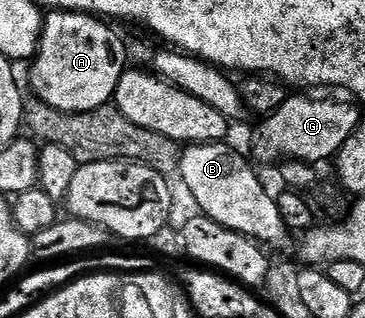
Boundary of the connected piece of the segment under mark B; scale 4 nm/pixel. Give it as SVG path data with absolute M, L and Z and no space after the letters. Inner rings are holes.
M214 141L204 145L187 145L183 149L177 177L178 180L183 180L184 187L191 192L191 197L199 208L196 210L202 216L243 237L250 237L260 246L283 245L287 241L289 230L282 221L276 198L267 194L262 179L255 174L256 166L244 157L231 143Z

